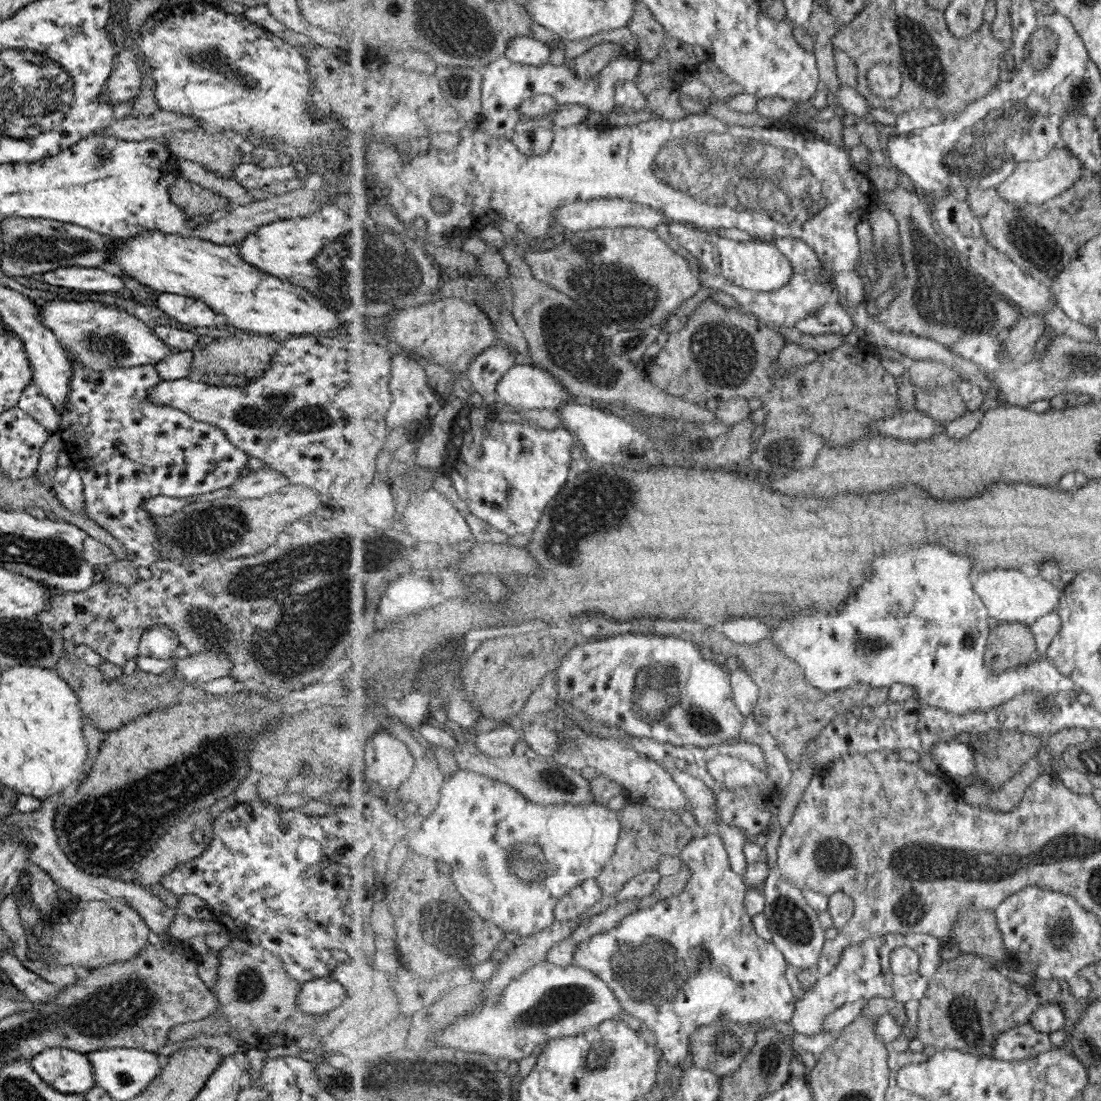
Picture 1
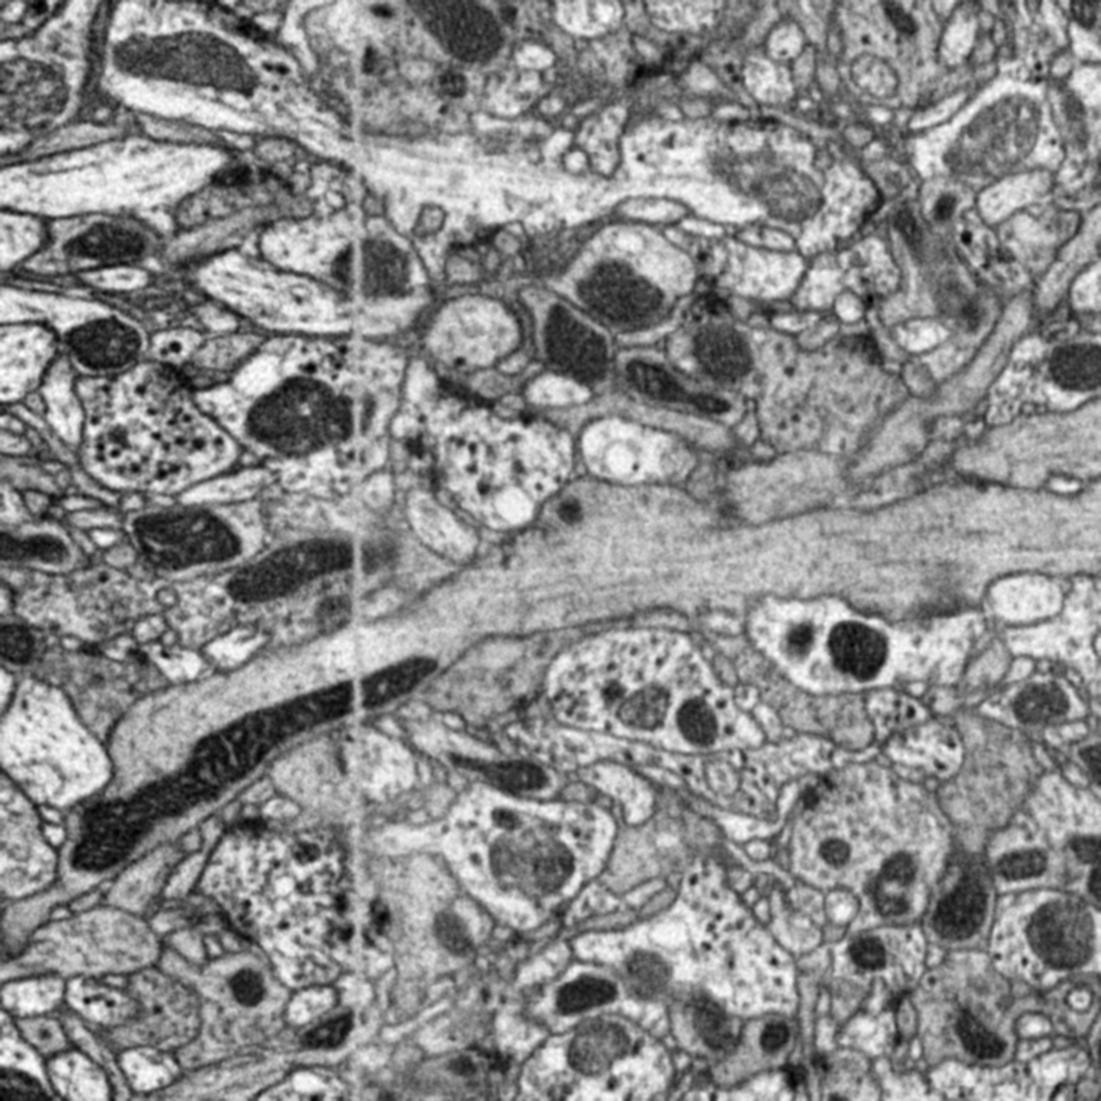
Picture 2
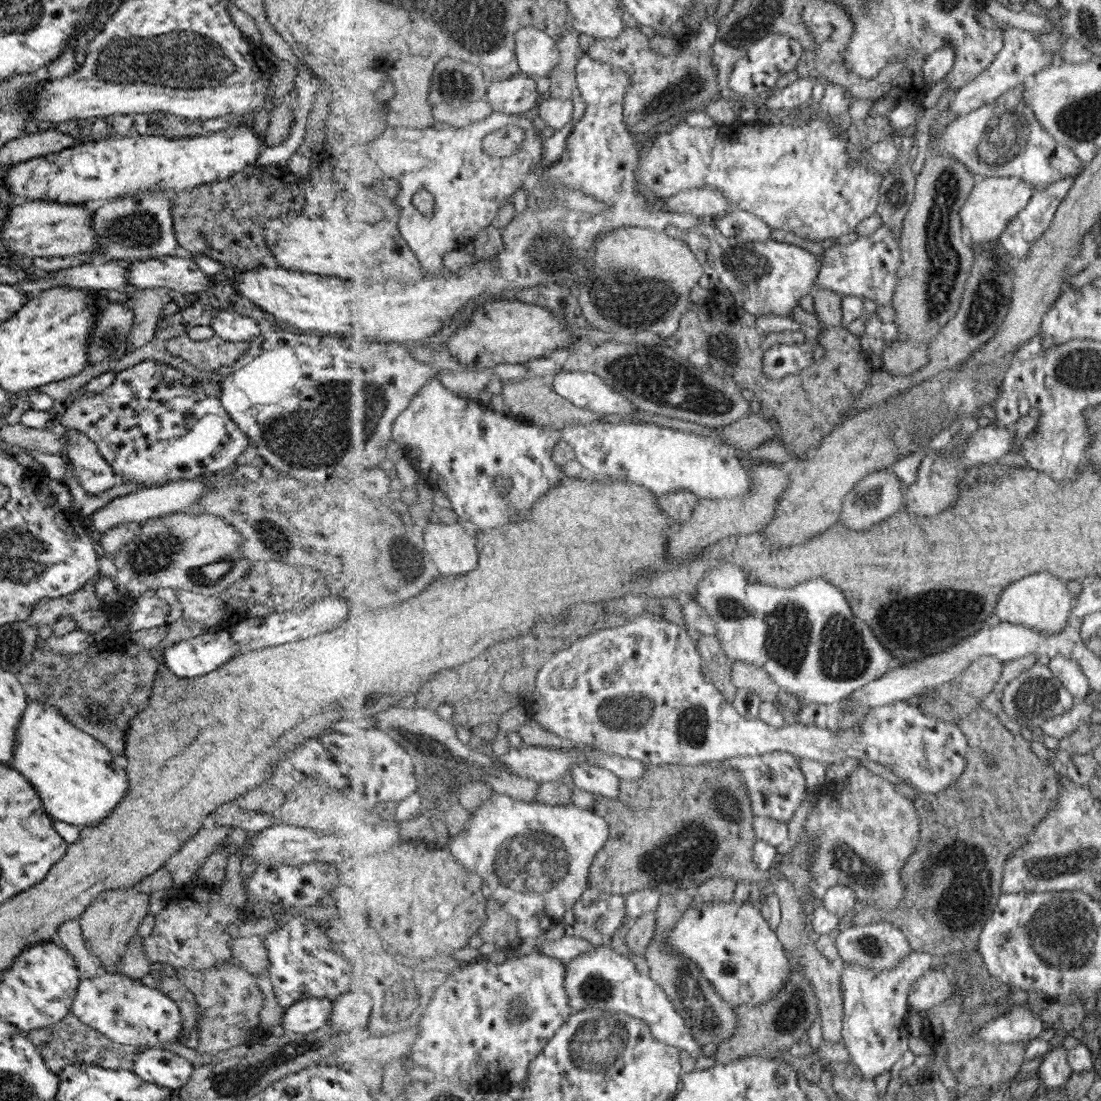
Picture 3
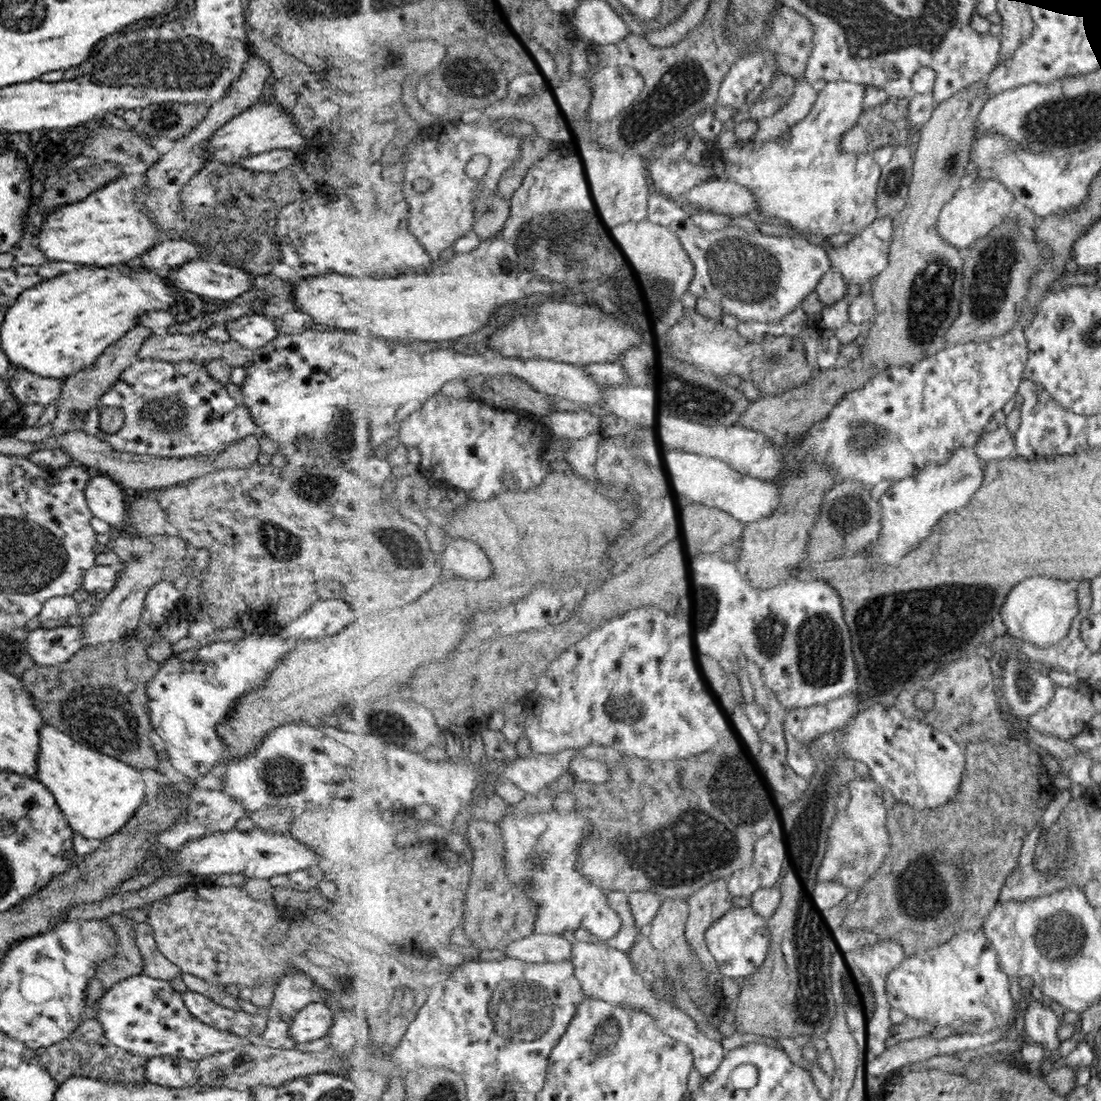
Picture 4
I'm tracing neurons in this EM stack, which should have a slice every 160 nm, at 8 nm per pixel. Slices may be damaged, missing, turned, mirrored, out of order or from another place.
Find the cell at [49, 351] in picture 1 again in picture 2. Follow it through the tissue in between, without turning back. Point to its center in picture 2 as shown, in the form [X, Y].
[64, 415]

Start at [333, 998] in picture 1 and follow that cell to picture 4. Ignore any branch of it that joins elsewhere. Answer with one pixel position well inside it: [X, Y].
[313, 1021]

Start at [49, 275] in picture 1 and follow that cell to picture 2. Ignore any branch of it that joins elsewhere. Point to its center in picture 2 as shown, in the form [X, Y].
[116, 278]

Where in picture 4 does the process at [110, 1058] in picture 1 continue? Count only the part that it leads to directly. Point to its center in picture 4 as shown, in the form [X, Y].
[173, 1071]

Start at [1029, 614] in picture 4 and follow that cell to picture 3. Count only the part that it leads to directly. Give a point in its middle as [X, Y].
[1044, 602]

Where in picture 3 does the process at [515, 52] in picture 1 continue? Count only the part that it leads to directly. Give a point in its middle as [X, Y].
[539, 54]

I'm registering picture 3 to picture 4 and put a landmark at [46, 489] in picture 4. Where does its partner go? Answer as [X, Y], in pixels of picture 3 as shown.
[45, 489]

